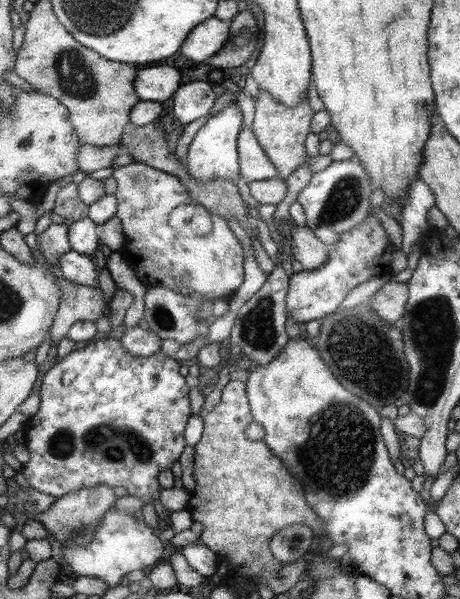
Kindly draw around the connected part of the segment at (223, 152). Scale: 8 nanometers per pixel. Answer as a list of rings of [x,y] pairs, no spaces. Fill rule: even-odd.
[[[237,101],[218,111],[198,130],[192,143],[188,146],[185,167],[187,172],[195,179],[206,183],[211,179],[229,179],[235,182],[241,175],[239,153],[237,150],[238,132],[243,126],[243,117]]]

